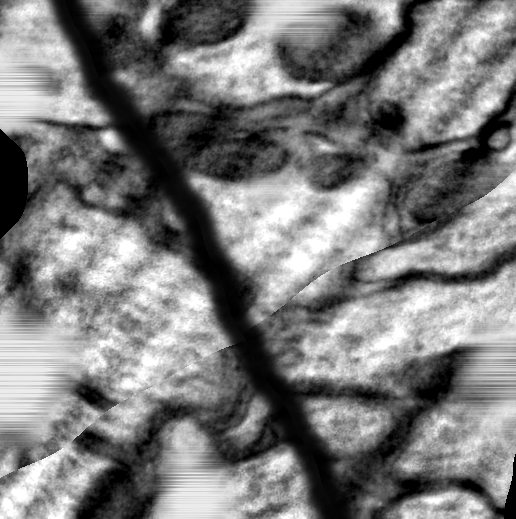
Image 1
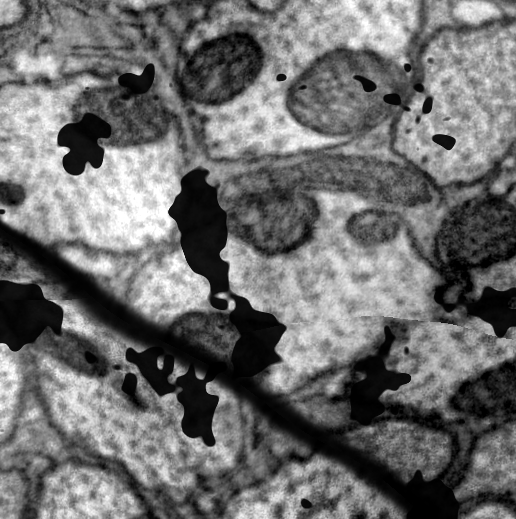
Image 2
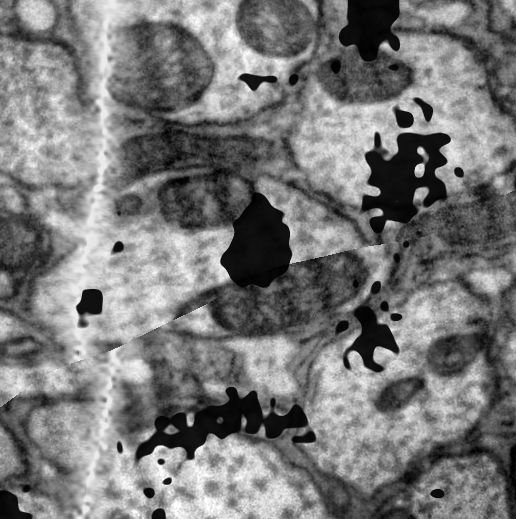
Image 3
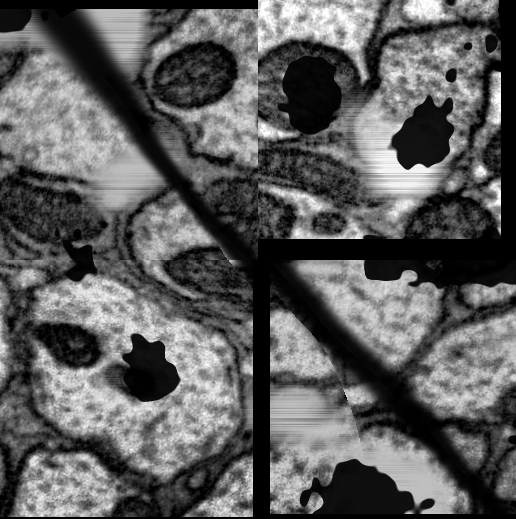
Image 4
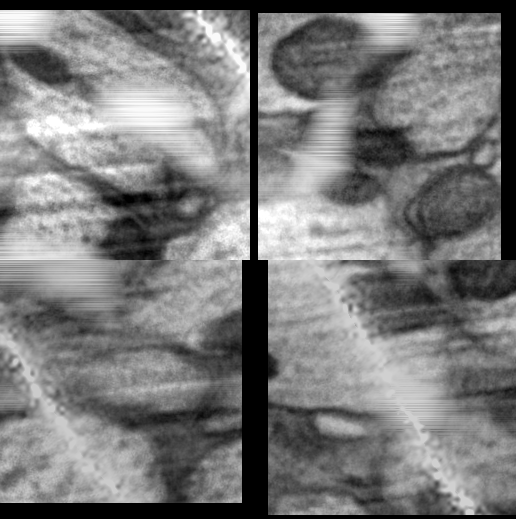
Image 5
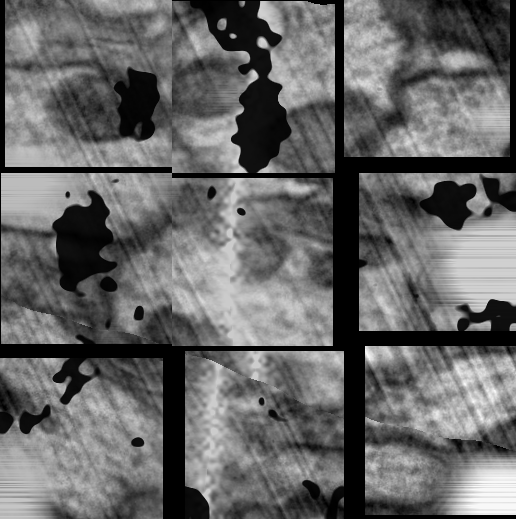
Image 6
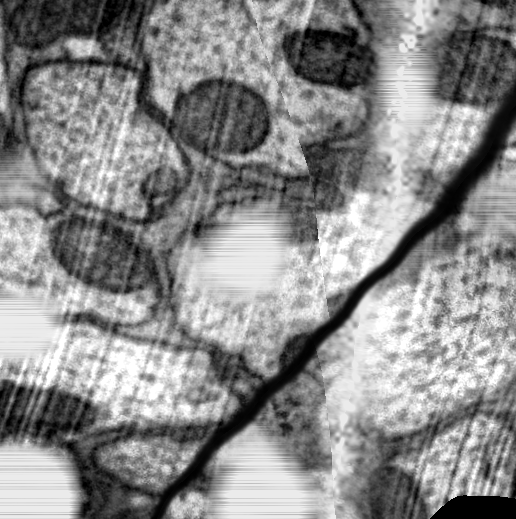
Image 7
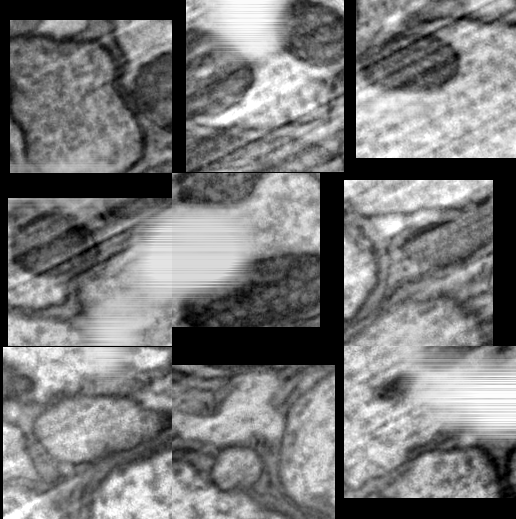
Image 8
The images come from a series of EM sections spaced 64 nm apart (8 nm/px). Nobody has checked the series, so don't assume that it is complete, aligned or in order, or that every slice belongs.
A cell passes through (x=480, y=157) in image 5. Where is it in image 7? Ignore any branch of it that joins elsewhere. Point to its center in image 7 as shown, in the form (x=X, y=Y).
(x=47, y=203)

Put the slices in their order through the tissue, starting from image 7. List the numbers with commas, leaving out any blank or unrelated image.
7, 1, 6, 5, 2, 8, 4, 3

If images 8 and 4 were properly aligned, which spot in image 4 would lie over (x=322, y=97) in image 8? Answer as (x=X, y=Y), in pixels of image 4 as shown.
(x=188, y=140)

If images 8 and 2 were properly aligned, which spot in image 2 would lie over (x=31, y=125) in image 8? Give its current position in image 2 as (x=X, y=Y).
(x=513, y=109)

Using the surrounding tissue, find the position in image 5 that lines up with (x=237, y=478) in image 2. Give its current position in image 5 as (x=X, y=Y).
(x=221, y=190)

